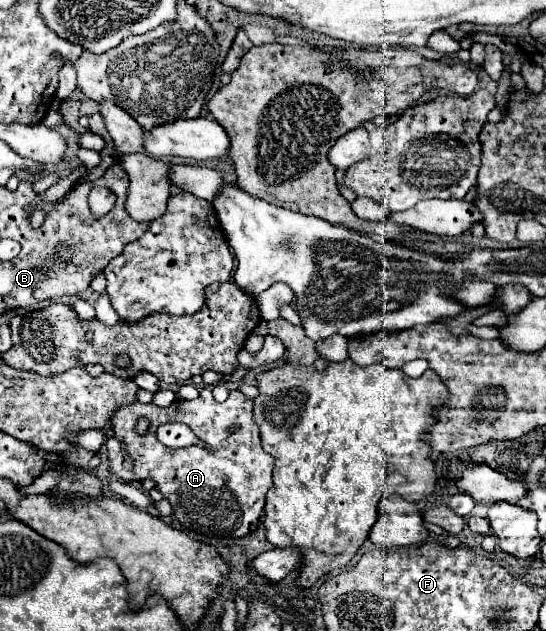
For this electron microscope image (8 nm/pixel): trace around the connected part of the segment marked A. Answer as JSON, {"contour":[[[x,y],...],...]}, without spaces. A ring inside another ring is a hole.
{"contour":[[[205,386],[199,396],[195,400],[175,400],[171,406],[167,408],[159,408],[155,404],[141,404],[135,402],[133,406],[121,406],[121,410],[117,410],[117,414],[111,418],[113,430],[115,430],[115,438],[109,438],[105,442],[107,452],[109,452],[109,464],[111,464],[111,472],[125,480],[145,480],[151,478],[157,482],[159,492],[163,494],[163,498],[169,500],[171,508],[173,508],[173,518],[179,520],[179,524],[187,530],[199,532],[203,536],[211,536],[211,538],[241,538],[247,536],[255,530],[251,530],[251,526],[259,526],[259,518],[263,516],[263,506],[265,506],[265,494],[271,488],[271,470],[273,470],[273,458],[269,454],[265,454],[261,450],[261,440],[259,440],[259,430],[257,424],[253,420],[253,400],[247,400],[237,388],[231,390],[231,396],[219,404],[213,398],[213,392],[209,386]],[[137,418],[147,418],[151,422],[151,428],[145,436],[135,434],[135,420]],[[165,422],[183,422],[187,424],[193,434],[203,440],[205,444],[209,444],[209,450],[193,444],[187,448],[167,448],[163,444],[159,444],[155,430],[159,428],[159,424]],[[229,424],[239,424],[237,432],[229,432]],[[123,452],[131,456],[133,460],[133,468],[123,468]]]}

